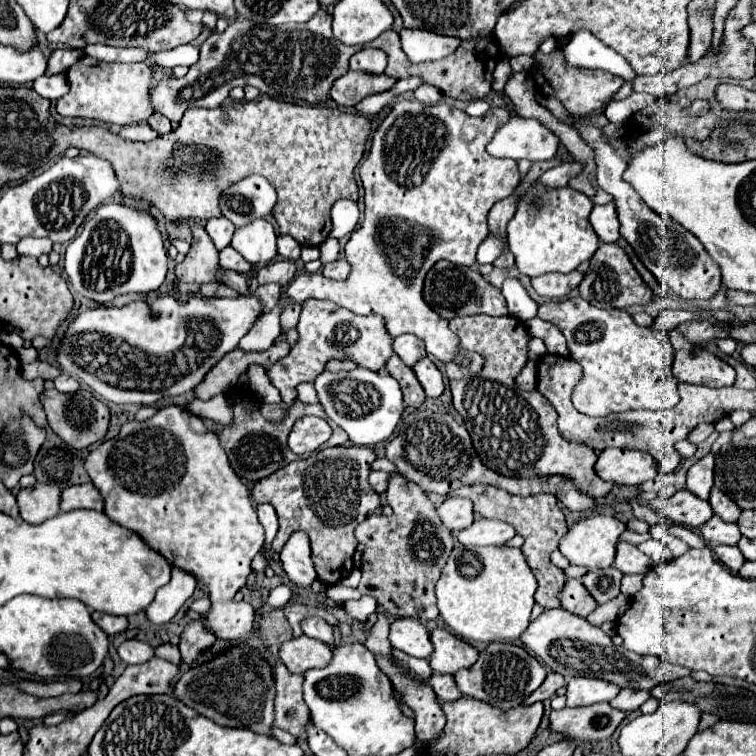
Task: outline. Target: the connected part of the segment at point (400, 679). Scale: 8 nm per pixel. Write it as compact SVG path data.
M380 663L380 669L390 677L390 681L394 683L396 689L404 691L404 701L414 709L414 713L416 713L416 719L414 719L416 721L416 737L418 739L434 739L442 731L442 727L444 727L444 711L438 707L436 695L428 687L428 683L426 681L420 681L420 679L406 677L404 667L400 667L400 665L392 667L392 663Z

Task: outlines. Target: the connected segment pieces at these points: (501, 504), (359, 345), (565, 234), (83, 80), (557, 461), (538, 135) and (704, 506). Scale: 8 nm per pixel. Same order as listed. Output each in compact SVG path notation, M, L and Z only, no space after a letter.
M464 485L464 487L458 487L458 489L450 491L448 495L450 497L468 497L478 515L510 523L516 529L516 533L524 537L524 545L520 547L520 551L524 553L526 563L530 565L530 569L532 569L532 573L538 581L538 589L536 589L536 595L534 595L536 603L542 605L544 609L560 607L558 597L560 597L560 587L566 583L566 575L564 575L562 569L558 569L550 563L550 553L554 549L558 549L558 541L560 541L560 537L566 535L568 527L566 527L564 513L558 507L558 499L552 497L550 493L520 497L520 495L506 493L502 489L490 487L490 485Z
M308 299L302 305L300 321L296 325L298 331L298 341L292 345L290 353L270 367L266 367L266 375L270 383L280 391L282 403L262 405L262 415L268 421L280 423L284 415L288 413L290 405L296 401L298 391L294 389L302 381L314 383L318 373L324 371L324 365L330 359L350 359L360 367L380 371L386 365L386 359L394 355L392 351L392 337L386 331L386 323L380 315L356 315L334 301L328 299Z
M530 187L520 197L516 215L508 223L508 249L516 259L516 269L532 279L550 271L570 273L580 263L588 261L600 245L598 235L588 221L592 207L594 203L584 193L572 187Z
M80 57L66 73L70 91L56 101L56 111L62 117L96 119L112 125L146 123L154 113L150 103L152 69L146 63L104 63L94 57Z
M472 315L450 319L450 329L460 337L462 349L484 357L484 367L478 375L450 381L450 389L454 407L464 417L474 449L486 467L510 477L564 475L576 479L576 487L594 499L608 495L612 483L642 485L656 477L658 465L644 451L604 449L596 459L592 447L566 441L556 429L556 409L540 393L524 391L516 385L518 373L528 361L528 341L532 339L524 321L512 315Z
M510 115L510 119L494 133L488 153L496 157L546 161L558 151L558 137L538 119Z
M684 489L664 501L662 515L674 523L684 523L686 527L698 529L702 523L688 523L688 521L704 521L706 523L714 513L712 513L712 507L708 501L702 501Z

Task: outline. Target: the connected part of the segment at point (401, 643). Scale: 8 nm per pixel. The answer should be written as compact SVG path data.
M396 619L390 625L388 639L392 647L418 659L428 659L434 651L428 629L416 619Z

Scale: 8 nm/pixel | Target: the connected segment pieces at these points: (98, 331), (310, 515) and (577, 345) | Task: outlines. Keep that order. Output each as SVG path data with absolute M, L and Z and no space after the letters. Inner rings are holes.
M162 295L150 301L130 301L124 307L88 309L68 325L58 343L56 361L64 373L82 379L104 401L116 405L154 405L164 397L182 395L200 385L204 375L228 351L238 347L238 341L252 329L260 315L262 301L254 295L240 295L236 299L194 295L186 303L180 303L170 295Z
M330 447L322 449L308 459L292 461L290 465L278 469L270 477L260 479L254 489L252 489L252 499L256 503L270 503L280 519L280 531L276 533L276 539L272 541L272 551L280 551L288 537L294 531L306 531L312 541L312 553L314 553L314 565L318 579L326 585L334 585L340 579L344 579L352 571L352 555L356 551L356 537L354 529L358 523L362 523L370 513L374 513L380 507L380 495L370 487L368 475L370 475L370 465L374 463L376 453L372 449L364 447Z
M582 297L548 301L540 305L538 315L564 333L572 359L584 369L584 379L572 395L572 403L580 413L606 417L630 409L672 409L678 403L678 379L672 375L674 347L666 331L638 327L630 313L598 309Z

